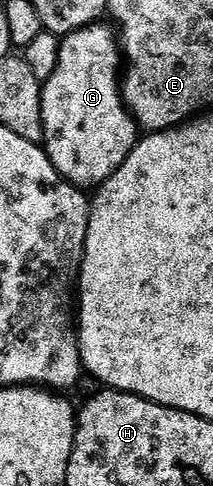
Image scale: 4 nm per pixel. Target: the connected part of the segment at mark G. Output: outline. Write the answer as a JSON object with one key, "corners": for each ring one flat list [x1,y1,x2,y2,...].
{"corners":[[96,24,60,41,57,68,42,83,43,141,53,168,80,188,98,188,133,152,141,131,123,104,121,42,110,25]]}

